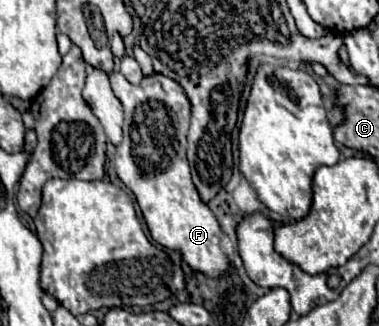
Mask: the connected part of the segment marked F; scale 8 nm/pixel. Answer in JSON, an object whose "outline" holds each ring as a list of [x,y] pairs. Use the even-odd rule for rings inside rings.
{"outline":[[[119,72],[111,74],[111,88],[115,96],[121,100],[125,108],[125,124],[123,124],[123,142],[117,146],[113,164],[115,172],[121,178],[121,182],[135,194],[137,204],[143,212],[143,218],[149,226],[151,238],[169,250],[179,250],[181,258],[189,264],[193,272],[201,272],[207,278],[221,278],[227,276],[231,270],[231,262],[227,254],[221,250],[221,240],[225,232],[221,230],[217,218],[209,210],[207,204],[201,202],[199,192],[191,180],[189,164],[185,158],[187,150],[187,130],[189,130],[189,116],[191,116],[191,104],[183,92],[183,88],[163,76],[163,74],[151,74],[141,80],[141,84],[131,84],[127,78]]]}

